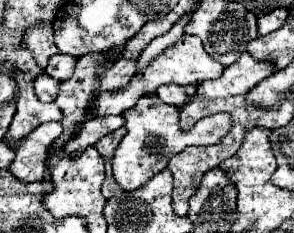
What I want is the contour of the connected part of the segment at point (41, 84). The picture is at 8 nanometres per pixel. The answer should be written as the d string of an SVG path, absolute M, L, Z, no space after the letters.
M50 74L38 76L38 78L36 78L36 84L34 84L36 96L38 96L38 100L42 100L42 102L54 102L54 100L56 100L56 94L58 94L58 88L60 88L60 80L52 78Z

